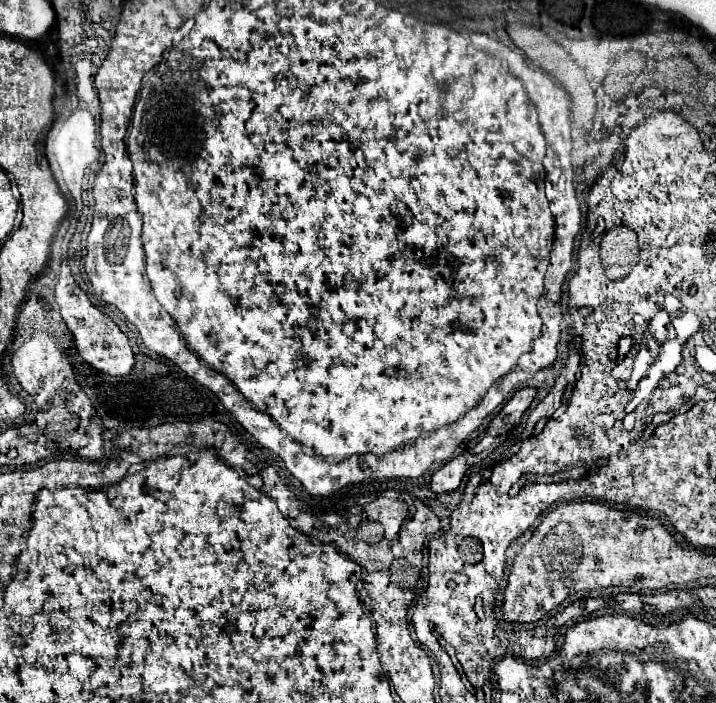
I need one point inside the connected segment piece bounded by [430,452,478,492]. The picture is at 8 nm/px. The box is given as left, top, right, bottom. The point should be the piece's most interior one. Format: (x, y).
(448, 478)

